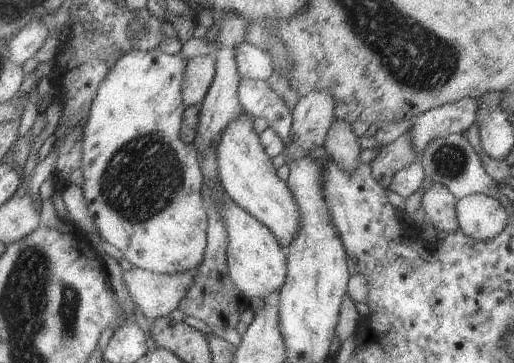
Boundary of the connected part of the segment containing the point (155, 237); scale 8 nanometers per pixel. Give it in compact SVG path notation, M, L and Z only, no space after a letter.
M159 48L152 50L129 50L122 55L110 68L106 78L100 82L96 90L96 96L90 106L90 114L82 134L82 174L84 174L83 193L88 203L94 226L100 237L110 242L123 254L123 258L130 261L133 266L162 274L182 274L194 271L205 257L207 247L208 214L202 200L203 172L198 162L198 153L195 144L186 144L180 140L180 128L182 128L182 116L186 105L182 102L182 84L184 84L184 70L187 59L180 56L169 55Z

